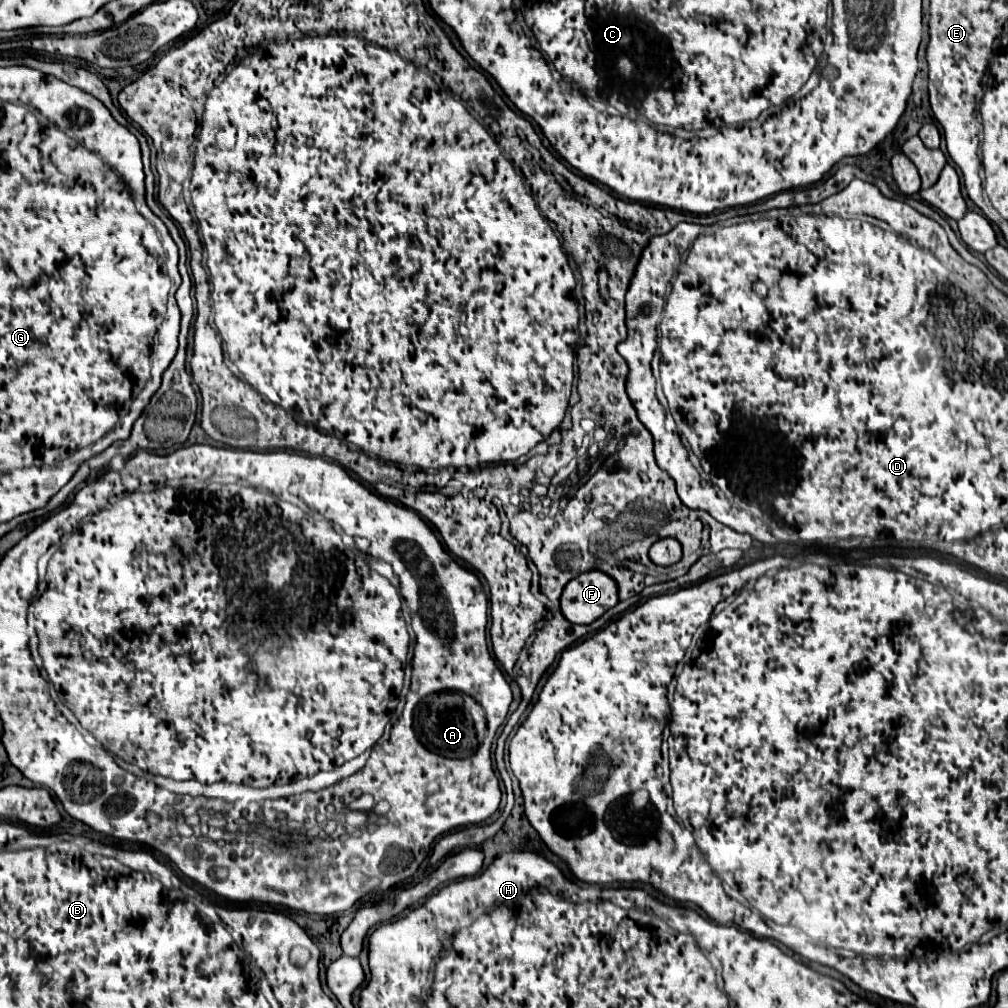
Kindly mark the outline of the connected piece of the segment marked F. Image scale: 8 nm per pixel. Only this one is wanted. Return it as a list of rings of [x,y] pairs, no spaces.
[[[599,570],[573,578],[561,594],[561,614],[571,624],[591,624],[617,604],[617,584]]]

